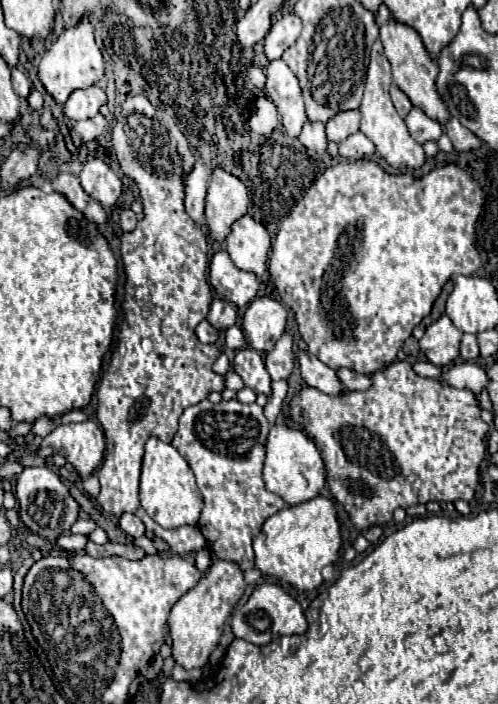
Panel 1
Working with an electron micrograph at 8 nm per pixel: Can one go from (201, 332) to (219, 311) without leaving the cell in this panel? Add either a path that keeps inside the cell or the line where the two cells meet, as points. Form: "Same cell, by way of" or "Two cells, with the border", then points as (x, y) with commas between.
Two cells, with the border (207, 319), (207, 321), (221, 335)

